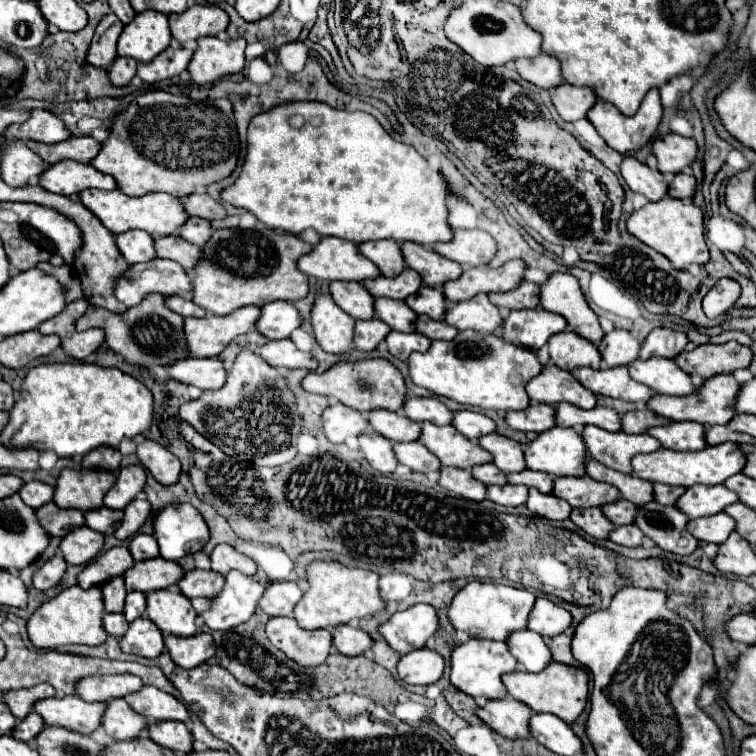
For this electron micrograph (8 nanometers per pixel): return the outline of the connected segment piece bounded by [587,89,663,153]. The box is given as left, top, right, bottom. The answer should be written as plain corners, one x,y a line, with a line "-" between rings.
649,89
647,95
641,101
641,107
631,117
619,113
619,109
615,109
615,105
611,105
609,101
597,99
597,103
587,111
587,119
593,123
597,133
605,139
605,143
611,149
615,149
619,153
629,153
629,151
635,151
639,147
643,147
645,143
649,143
655,137
659,121
661,121
661,113
663,113
663,109
661,109
661,101
659,101
659,91

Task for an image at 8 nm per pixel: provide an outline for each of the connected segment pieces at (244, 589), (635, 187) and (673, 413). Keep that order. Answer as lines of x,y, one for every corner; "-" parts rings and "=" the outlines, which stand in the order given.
229,571
225,575
225,587
211,599
211,607
203,613
205,625
211,631
227,631
245,623
253,615
261,595
263,587
253,577
=
625,157
621,163
621,175
627,187
635,193
641,193
649,201
661,201
667,197
667,177
657,169
651,169
639,163
635,157
=
715,375
711,379
703,381
703,393
691,395
691,397
667,397
667,395
655,395
647,407
655,409
655,413
665,415
673,421
695,421
705,427
713,425
727,425
735,417
735,399
741,389
741,383
735,381
733,375

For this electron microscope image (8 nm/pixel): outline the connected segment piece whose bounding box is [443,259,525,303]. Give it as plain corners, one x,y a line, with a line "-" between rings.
521,259
509,261
499,269
469,267
463,271
463,277
443,285
443,291
447,301
459,303
475,297
477,293
517,289
523,283
523,273
525,273
525,263

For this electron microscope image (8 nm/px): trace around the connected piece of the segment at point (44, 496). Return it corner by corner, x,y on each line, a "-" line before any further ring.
29,481
29,483
23,483
23,487
19,489
19,497
23,499
25,505
39,509
41,505
53,501
53,487
41,481

